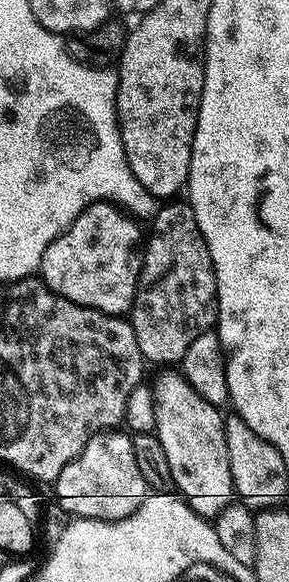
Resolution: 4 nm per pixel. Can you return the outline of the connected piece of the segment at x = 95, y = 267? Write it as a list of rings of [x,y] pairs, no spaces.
[[[94,202],[73,220],[64,234],[59,234],[45,248],[38,268],[41,281],[53,292],[73,300],[73,304],[88,306],[106,314],[123,316],[128,313],[135,299],[135,289],[139,283],[139,273],[143,267],[141,247],[145,242],[144,231],[139,231],[140,223],[130,213],[110,202]]]

